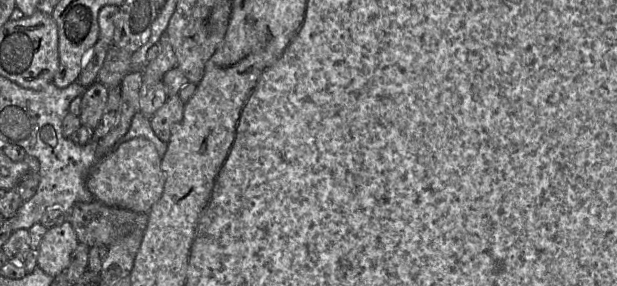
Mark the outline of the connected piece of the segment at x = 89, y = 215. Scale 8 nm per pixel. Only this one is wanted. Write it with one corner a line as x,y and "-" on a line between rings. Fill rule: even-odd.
94,200
77,202
68,217
79,243
88,247
110,246
131,231
145,231
148,213
109,207

